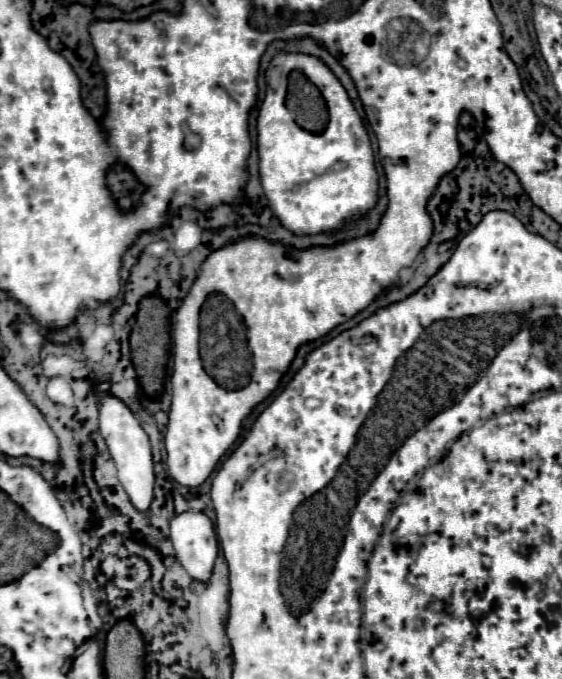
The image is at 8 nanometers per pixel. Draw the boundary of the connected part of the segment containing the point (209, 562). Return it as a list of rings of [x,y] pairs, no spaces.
[[[196,515],[190,523],[174,521],[170,523],[170,541],[186,573],[196,581],[206,583],[218,557],[218,539],[212,521],[202,515]]]

